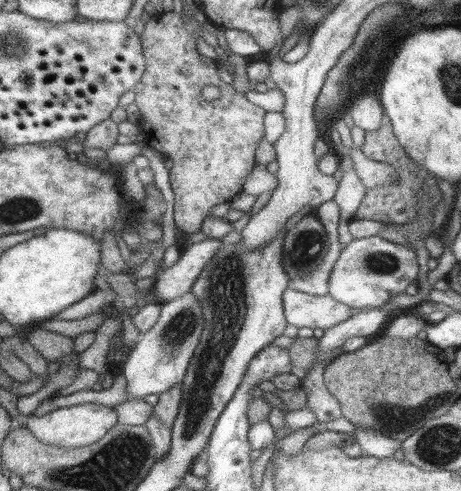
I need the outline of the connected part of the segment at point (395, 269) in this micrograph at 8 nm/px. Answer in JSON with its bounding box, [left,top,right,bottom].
[328,235,418,310]

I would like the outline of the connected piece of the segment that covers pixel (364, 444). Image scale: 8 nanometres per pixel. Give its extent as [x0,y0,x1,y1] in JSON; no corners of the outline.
[352,425,401,458]

